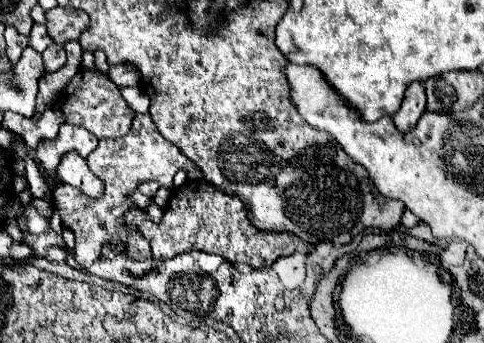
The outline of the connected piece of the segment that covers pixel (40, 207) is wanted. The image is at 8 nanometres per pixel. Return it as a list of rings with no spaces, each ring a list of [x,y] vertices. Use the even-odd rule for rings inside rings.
[[[31,196],[31,202],[29,202],[43,218],[51,218],[51,214],[53,214],[53,208],[51,208],[51,204],[47,202],[47,200],[43,200],[43,198],[35,198],[35,196]]]

